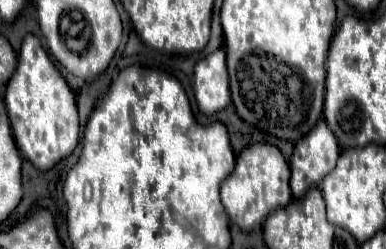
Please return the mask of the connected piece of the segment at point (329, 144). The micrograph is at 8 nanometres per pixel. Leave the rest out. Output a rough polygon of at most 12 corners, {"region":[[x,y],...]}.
{"region":[[321,119],[289,163],[301,199],[335,167],[337,139]]}

